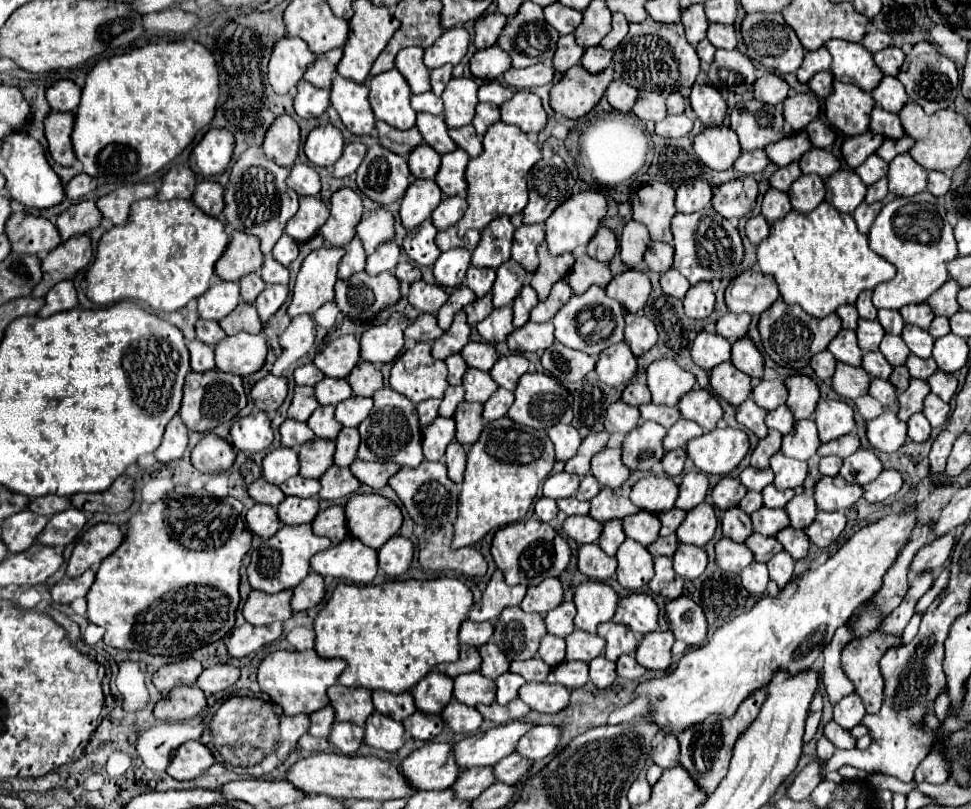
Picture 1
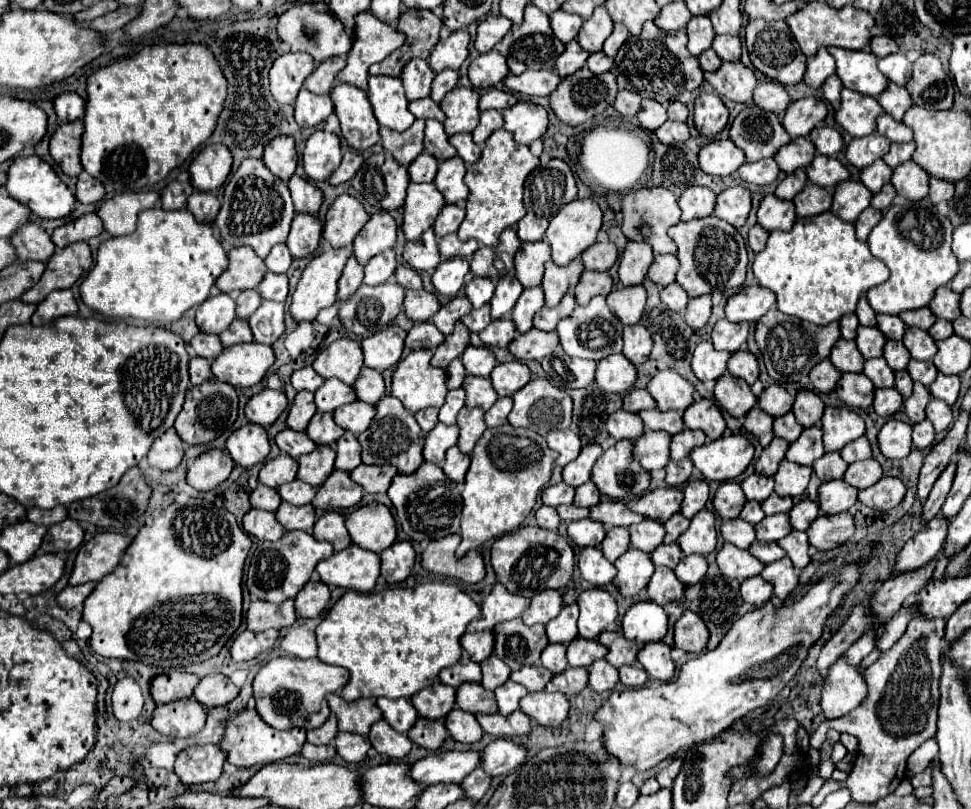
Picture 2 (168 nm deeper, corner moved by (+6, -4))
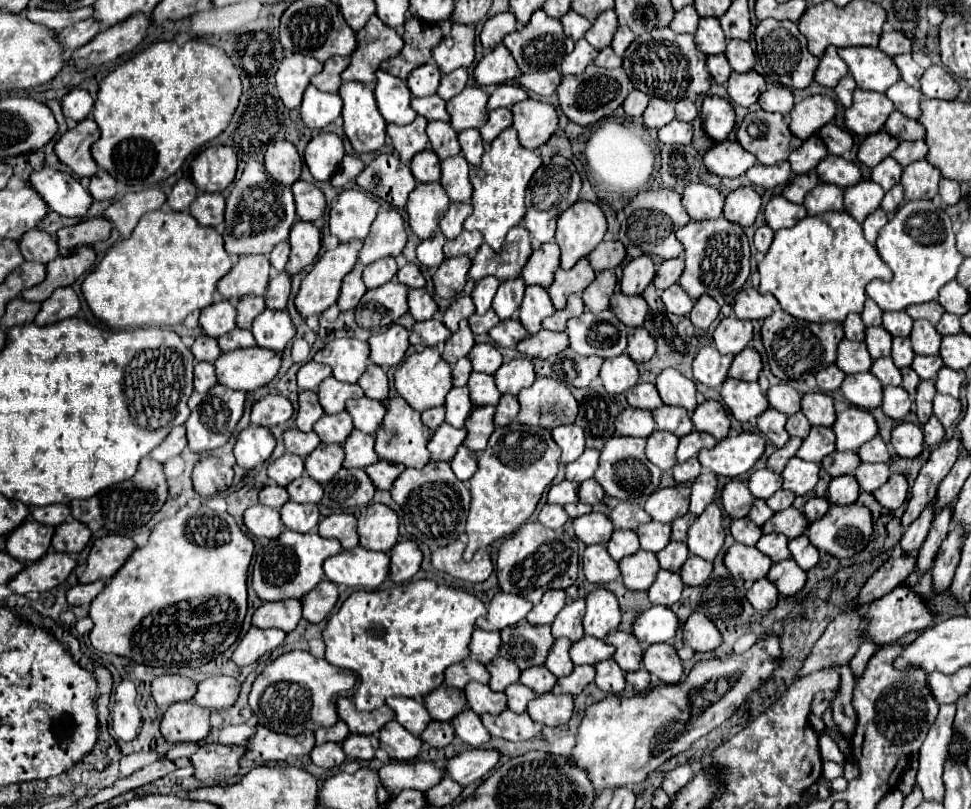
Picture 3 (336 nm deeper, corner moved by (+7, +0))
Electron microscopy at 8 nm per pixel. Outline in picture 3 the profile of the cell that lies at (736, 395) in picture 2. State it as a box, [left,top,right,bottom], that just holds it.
[720,377,770,423]

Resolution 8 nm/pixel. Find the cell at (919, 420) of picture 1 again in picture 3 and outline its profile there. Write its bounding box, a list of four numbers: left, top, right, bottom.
[922,415,946,445]

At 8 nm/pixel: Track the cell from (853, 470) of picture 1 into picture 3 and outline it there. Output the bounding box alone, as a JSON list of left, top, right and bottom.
[854,463,890,493]

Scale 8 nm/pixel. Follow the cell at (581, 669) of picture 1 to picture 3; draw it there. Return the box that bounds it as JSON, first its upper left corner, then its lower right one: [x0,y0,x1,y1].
[552,665,594,695]

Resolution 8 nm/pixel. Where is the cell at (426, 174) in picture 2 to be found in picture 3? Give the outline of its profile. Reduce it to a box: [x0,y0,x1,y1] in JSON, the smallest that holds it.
[410,149,442,183]

